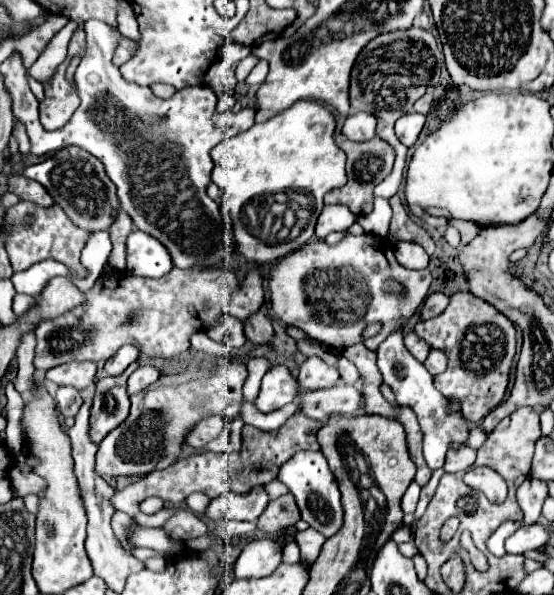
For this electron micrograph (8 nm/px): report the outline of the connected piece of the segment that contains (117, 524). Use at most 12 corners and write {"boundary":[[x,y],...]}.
{"boundary":[[119,511],[111,519],[113,531],[127,553],[133,545],[125,541],[125,527],[133,519]]}

